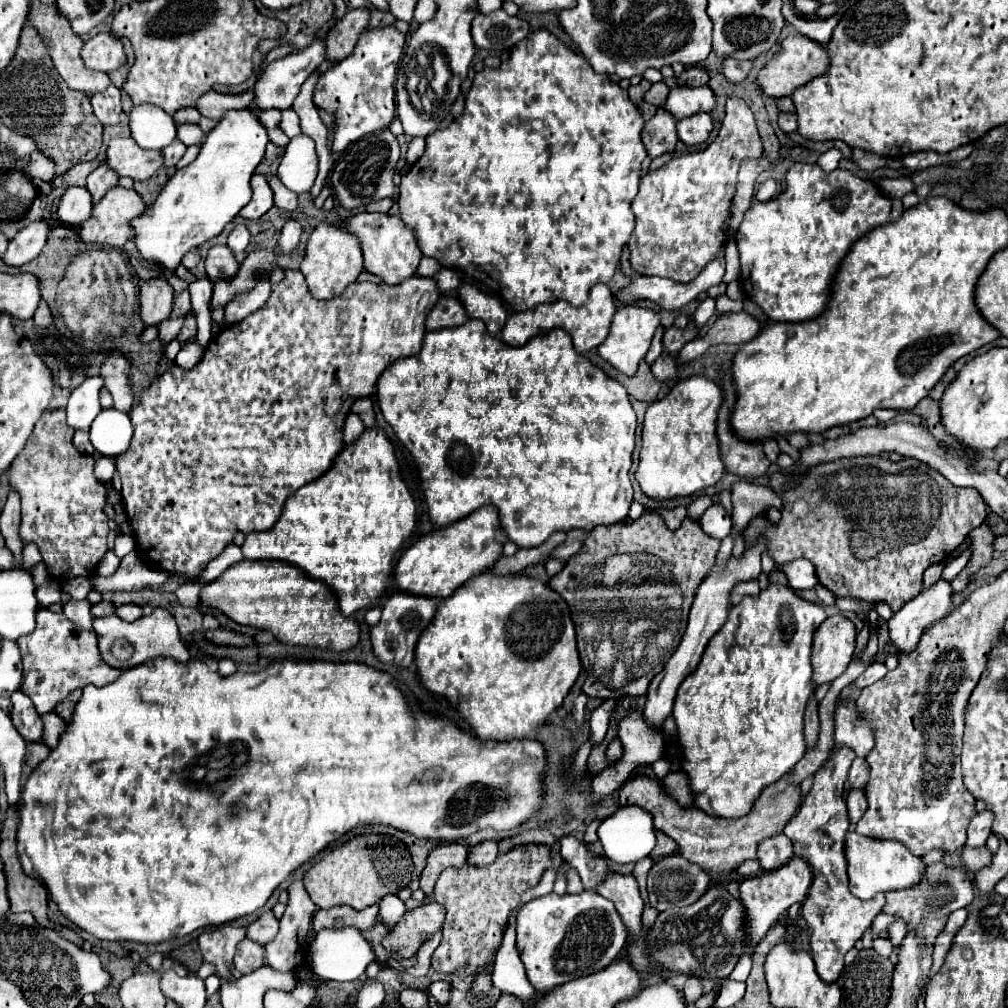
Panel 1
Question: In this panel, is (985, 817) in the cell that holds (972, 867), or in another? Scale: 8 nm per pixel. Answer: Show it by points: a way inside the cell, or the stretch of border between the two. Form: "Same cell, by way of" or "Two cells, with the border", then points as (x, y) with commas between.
Two cells, with the border (966, 844), (968, 846), (978, 848), (986, 846)

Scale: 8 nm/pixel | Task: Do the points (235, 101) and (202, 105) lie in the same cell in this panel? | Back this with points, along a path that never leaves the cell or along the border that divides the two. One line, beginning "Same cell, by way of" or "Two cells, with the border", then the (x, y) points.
Same cell, by way of (219, 101)

